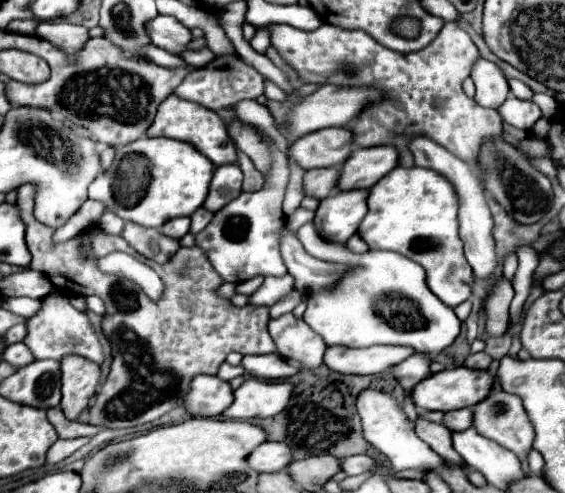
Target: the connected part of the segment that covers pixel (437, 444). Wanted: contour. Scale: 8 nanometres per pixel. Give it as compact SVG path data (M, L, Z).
M423 418L417 420L415 424L415 432L417 436L429 444L431 450L435 450L443 460L455 464L455 466L463 466L463 458L455 452L453 442L451 442L451 430L447 430L443 424L433 424L427 422Z

